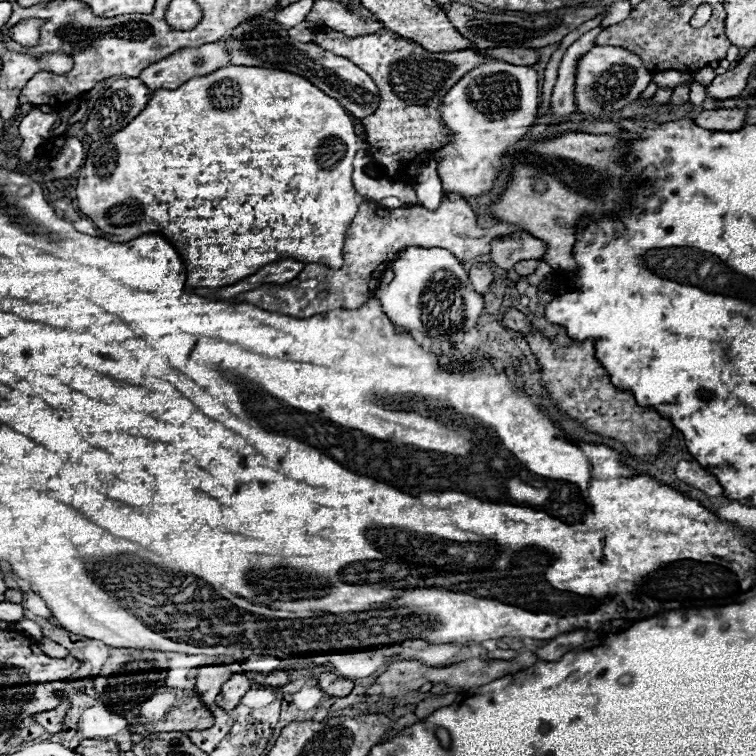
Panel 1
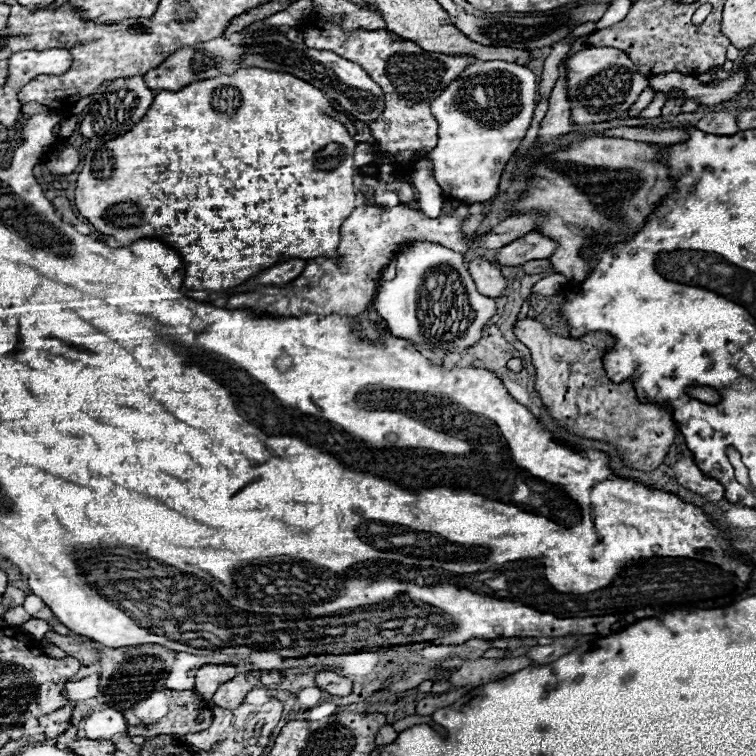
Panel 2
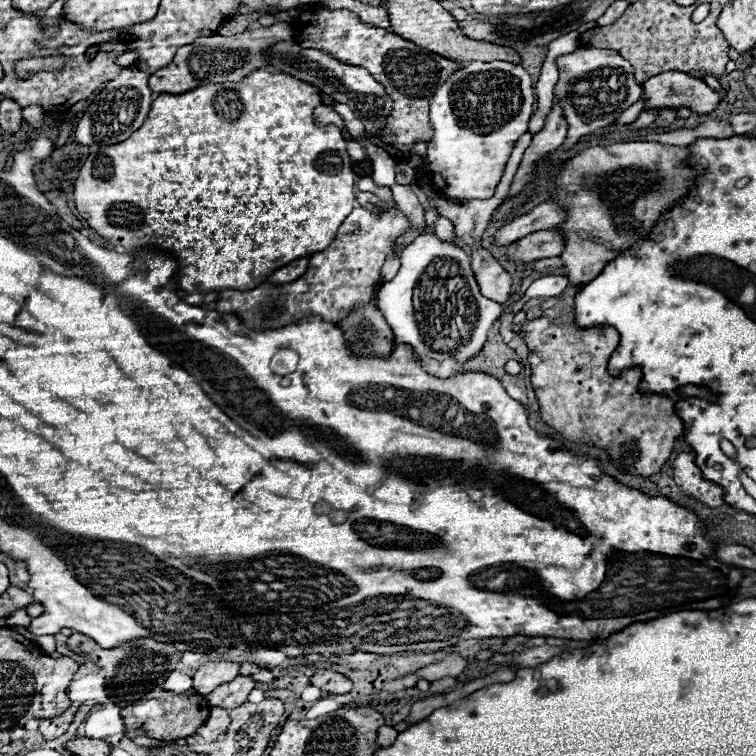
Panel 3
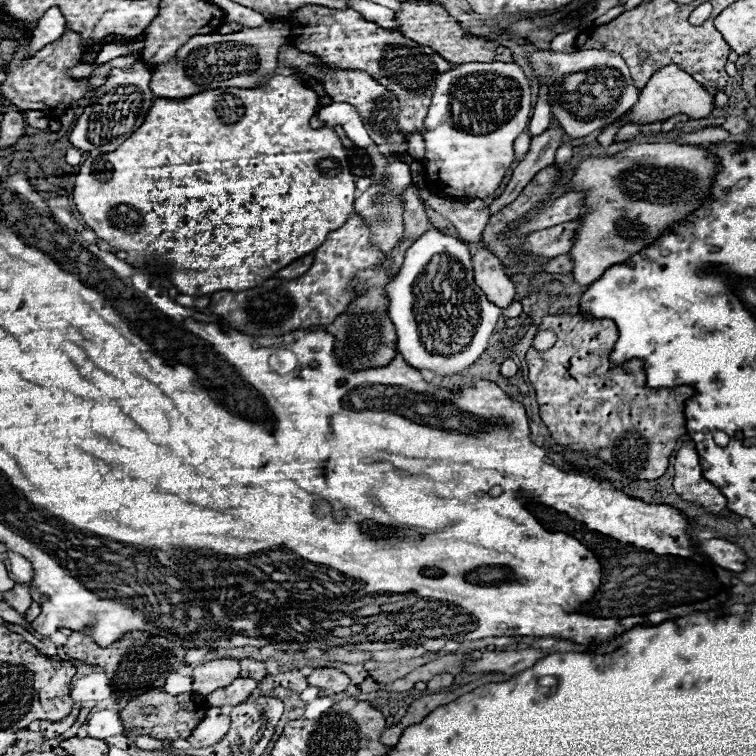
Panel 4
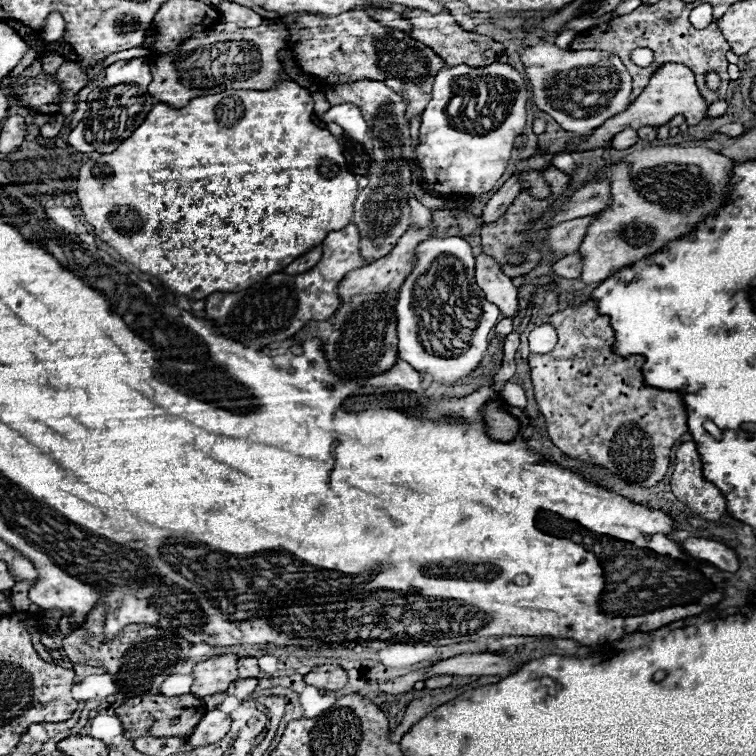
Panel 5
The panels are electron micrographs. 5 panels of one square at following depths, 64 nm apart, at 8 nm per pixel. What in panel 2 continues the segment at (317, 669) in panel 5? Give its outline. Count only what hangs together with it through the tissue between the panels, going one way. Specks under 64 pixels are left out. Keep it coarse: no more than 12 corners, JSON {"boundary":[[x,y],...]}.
{"boundary":[[318,672],[316,686],[334,696],[346,696],[352,680]]}

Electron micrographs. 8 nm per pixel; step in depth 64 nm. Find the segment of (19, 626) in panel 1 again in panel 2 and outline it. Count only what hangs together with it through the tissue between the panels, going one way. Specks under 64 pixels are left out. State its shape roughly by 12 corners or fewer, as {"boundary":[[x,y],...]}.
{"boundary":[[32,618],[20,626],[26,634],[41,640],[52,627]]}

